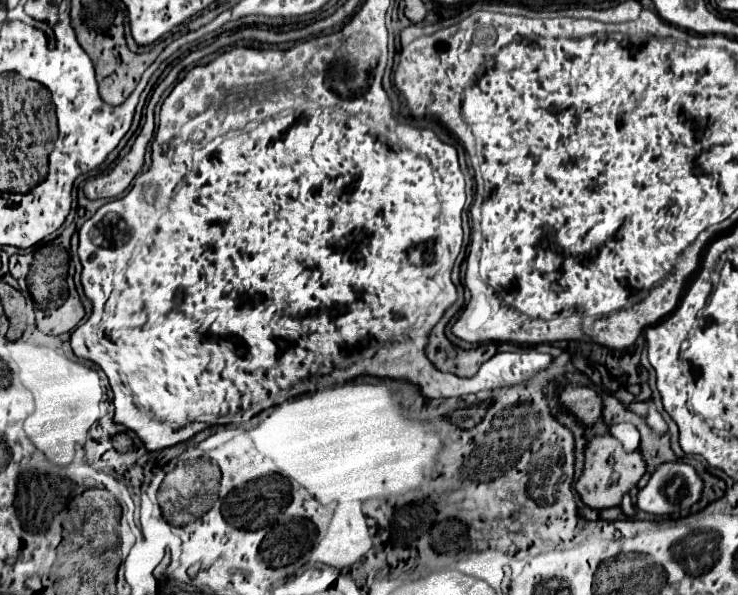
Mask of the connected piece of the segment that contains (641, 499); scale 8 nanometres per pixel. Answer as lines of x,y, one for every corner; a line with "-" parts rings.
682,461
660,463
644,489
638,491
636,507
652,515
676,515
690,509
702,493
702,479
694,467

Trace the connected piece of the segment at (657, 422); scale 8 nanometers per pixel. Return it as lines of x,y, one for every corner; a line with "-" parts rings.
650,399
650,401
646,401
646,405
648,405
648,413
644,415
646,425
648,425
656,435
666,435
666,433
668,433
668,425
666,425
666,421
662,419
662,415
656,411
654,401

